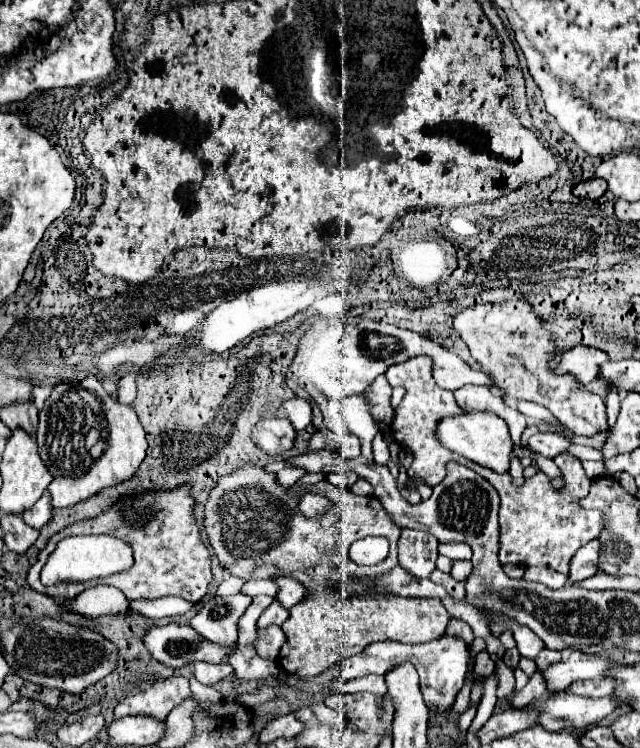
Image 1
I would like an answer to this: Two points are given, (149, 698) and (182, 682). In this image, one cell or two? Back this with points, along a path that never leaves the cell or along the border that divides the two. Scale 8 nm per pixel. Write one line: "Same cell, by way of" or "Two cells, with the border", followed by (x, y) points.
Same cell, by way of (173, 684)

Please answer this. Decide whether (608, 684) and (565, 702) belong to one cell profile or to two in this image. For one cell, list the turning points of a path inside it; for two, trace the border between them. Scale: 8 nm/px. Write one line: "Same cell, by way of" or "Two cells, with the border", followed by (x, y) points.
Two cells, with the border (567, 691), (570, 693), (575, 693), (576, 695), (591, 698), (607, 697), (608, 695), (613, 694)

